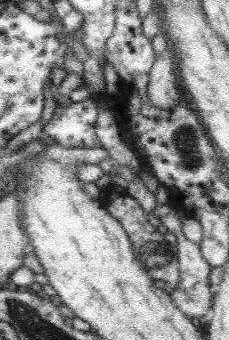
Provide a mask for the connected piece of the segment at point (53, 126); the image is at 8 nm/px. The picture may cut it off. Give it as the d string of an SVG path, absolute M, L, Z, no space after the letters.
M89 99L68 104L57 103L51 118L42 128L42 134L50 136L54 144L66 148L99 147L94 133L98 107Z

